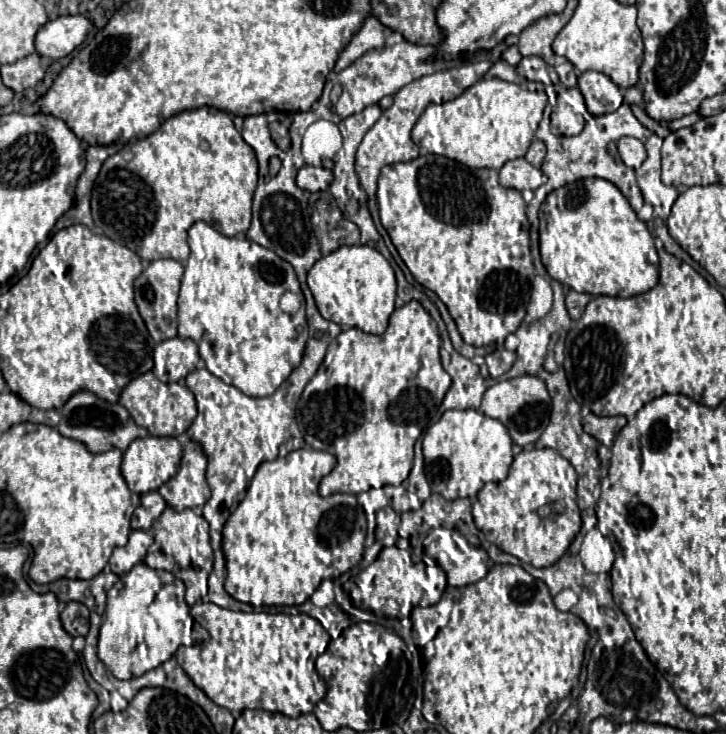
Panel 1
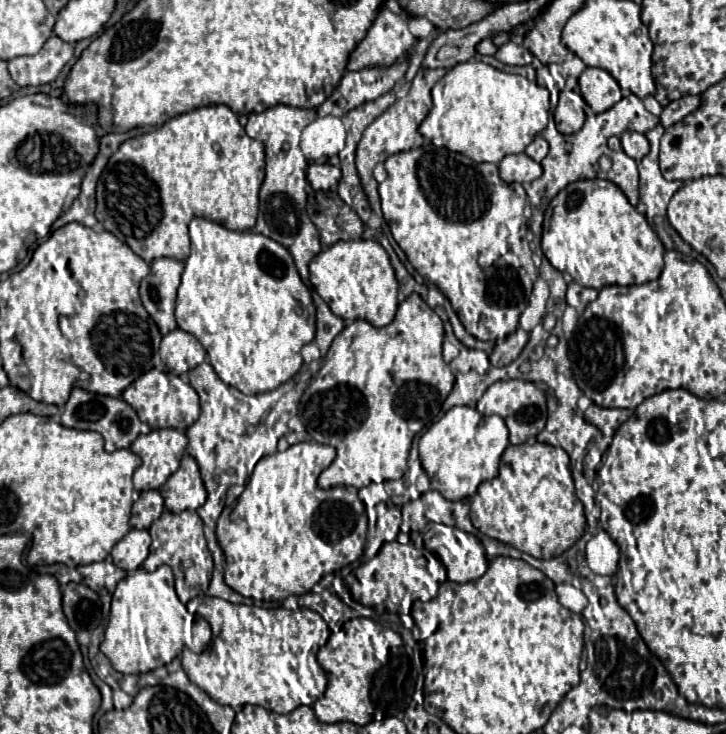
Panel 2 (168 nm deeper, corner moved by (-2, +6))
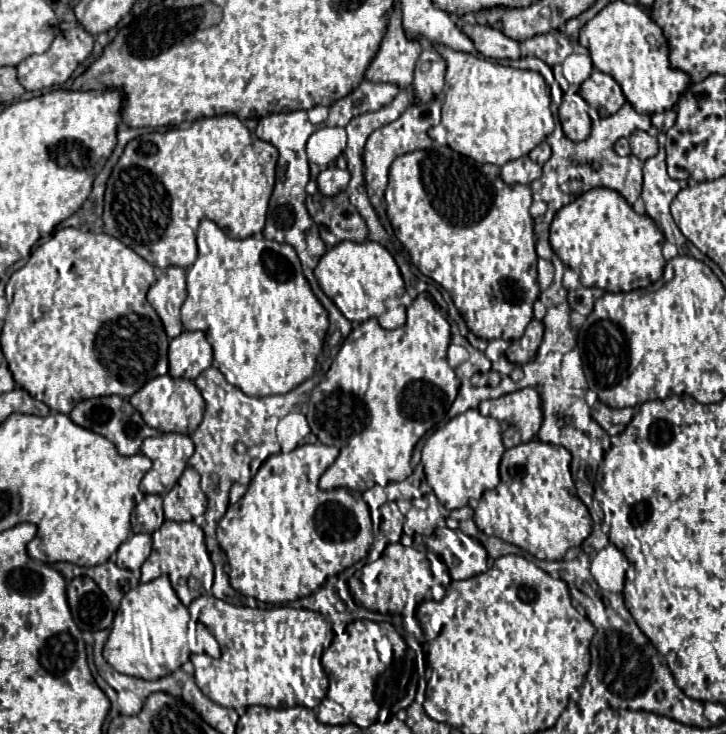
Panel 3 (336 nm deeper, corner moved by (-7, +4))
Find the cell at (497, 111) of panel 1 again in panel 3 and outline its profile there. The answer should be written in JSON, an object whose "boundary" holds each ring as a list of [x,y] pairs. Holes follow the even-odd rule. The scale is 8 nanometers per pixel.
{"boundary":[[[440,44],[434,46],[446,58],[448,64],[441,122],[428,131],[434,142],[448,146],[458,154],[468,156],[480,164],[490,162],[496,166],[504,166],[510,160],[526,156],[534,146],[538,146],[538,142],[542,142],[554,130],[554,118],[548,98],[550,90],[538,72],[516,70],[510,66],[500,66],[500,63],[477,54],[456,52]]]}

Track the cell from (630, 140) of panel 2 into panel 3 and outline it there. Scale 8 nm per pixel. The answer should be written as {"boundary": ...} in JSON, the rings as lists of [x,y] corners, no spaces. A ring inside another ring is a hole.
{"boundary":[[[632,132],[630,134],[630,150],[636,158],[640,158],[642,162],[652,158],[658,152],[658,142],[656,142],[656,134],[654,132]]]}

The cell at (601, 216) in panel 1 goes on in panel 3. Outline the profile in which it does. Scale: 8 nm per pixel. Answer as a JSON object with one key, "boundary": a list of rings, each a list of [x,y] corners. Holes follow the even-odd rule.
{"boundary":[[[592,188],[572,200],[570,204],[562,206],[550,226],[550,246],[564,262],[566,268],[574,270],[580,276],[584,286],[596,286],[606,292],[630,292],[636,288],[646,288],[654,284],[664,272],[664,256],[662,256],[664,234],[656,228],[650,216],[634,212],[634,208],[610,188]]]}

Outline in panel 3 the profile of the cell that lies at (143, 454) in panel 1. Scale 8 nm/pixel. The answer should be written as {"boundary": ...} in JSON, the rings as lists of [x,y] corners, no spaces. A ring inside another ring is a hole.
{"boundary":[[[160,434],[156,438],[146,438],[140,452],[152,460],[152,468],[140,482],[144,494],[160,494],[172,490],[184,472],[190,456],[194,454],[194,444],[186,434]]]}

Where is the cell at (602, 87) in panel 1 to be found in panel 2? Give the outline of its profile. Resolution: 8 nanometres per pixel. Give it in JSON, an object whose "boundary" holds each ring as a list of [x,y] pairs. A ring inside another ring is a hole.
{"boundary":[[[585,68],[579,76],[579,88],[581,96],[595,114],[609,110],[621,100],[621,88],[617,80],[601,68]]]}

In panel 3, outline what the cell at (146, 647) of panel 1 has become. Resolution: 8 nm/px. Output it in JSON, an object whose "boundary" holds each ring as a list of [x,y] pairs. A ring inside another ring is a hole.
{"boundary":[[[166,574],[146,584],[138,584],[124,594],[104,644],[104,658],[114,670],[142,680],[158,680],[180,668],[193,654],[220,658],[222,653],[208,628],[190,619],[188,608],[176,596]]]}

